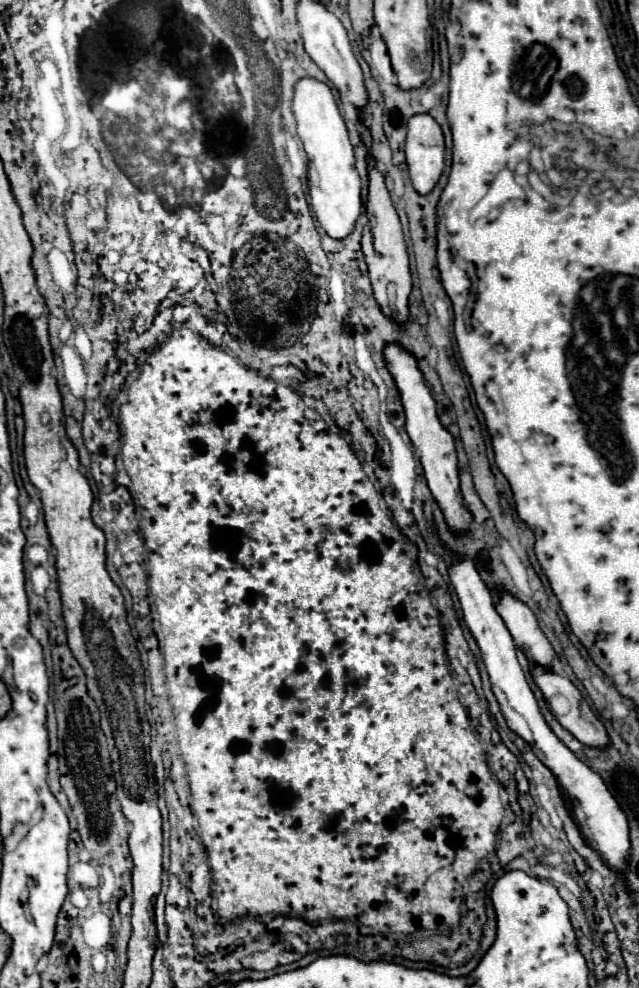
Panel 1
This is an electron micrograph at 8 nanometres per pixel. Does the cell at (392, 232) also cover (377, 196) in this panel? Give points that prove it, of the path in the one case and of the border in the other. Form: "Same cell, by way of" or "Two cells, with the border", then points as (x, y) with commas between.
Same cell, by way of (382, 214)

